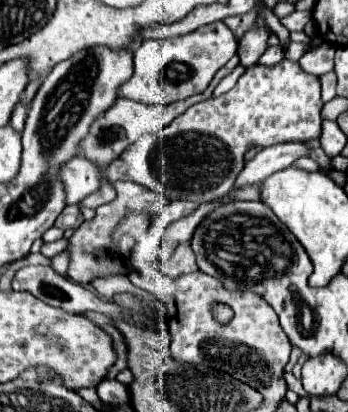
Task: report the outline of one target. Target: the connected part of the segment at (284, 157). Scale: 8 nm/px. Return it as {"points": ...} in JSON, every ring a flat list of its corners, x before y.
{"points":[[284,142,284,144,276,144,276,146,268,146,262,152,256,154,254,160,246,162,242,174,236,180,236,186,242,184,258,184,264,178,272,176,274,172,288,168,290,164,294,164,298,158,314,158,320,164,328,164,326,154,322,152,322,148,308,148,306,144,298,144,298,142]]}

